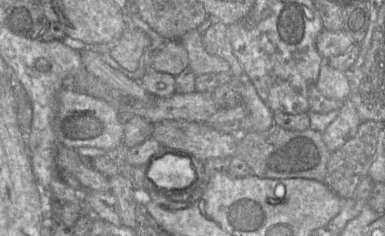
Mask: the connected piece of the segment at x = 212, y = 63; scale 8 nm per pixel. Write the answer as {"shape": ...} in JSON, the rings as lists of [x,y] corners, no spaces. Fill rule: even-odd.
{"shape":[[[197,29],[190,30],[180,38],[188,53],[189,67],[196,76],[209,73],[230,73],[230,65],[221,57],[209,54]]]}

